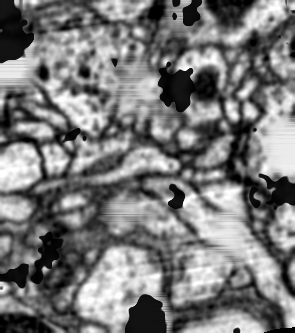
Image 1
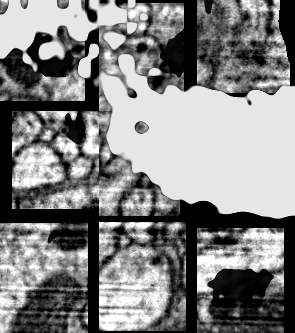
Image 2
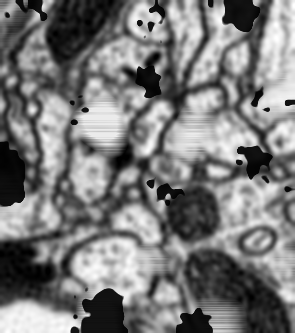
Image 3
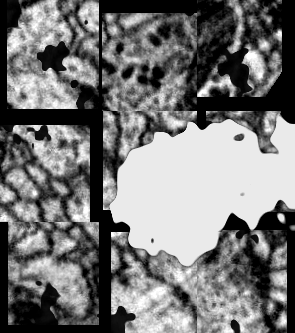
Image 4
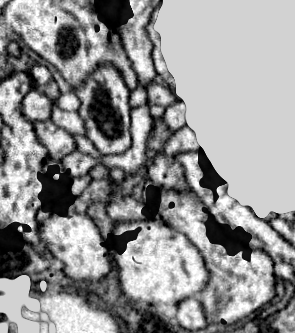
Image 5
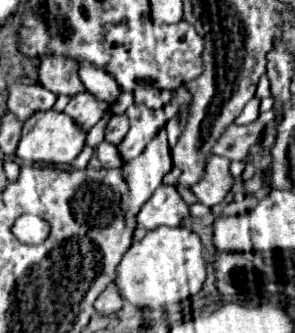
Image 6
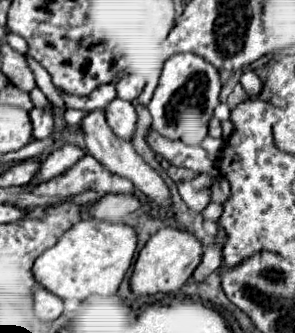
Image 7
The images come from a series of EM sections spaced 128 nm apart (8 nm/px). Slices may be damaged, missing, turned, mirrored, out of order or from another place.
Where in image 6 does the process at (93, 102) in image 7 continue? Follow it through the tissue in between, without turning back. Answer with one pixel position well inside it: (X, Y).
(23, 101)

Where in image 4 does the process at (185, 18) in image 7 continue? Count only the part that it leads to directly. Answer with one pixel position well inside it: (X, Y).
(62, 145)

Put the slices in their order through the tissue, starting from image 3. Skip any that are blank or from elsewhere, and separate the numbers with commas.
3, 6, 2, 4, 5, 7, 1

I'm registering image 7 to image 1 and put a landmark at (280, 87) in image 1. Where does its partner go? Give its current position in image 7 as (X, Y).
(272, 102)

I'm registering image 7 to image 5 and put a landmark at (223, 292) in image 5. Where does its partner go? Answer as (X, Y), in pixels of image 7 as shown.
(31, 273)

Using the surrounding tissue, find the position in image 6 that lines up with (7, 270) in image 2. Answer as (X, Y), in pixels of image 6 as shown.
(28, 234)

